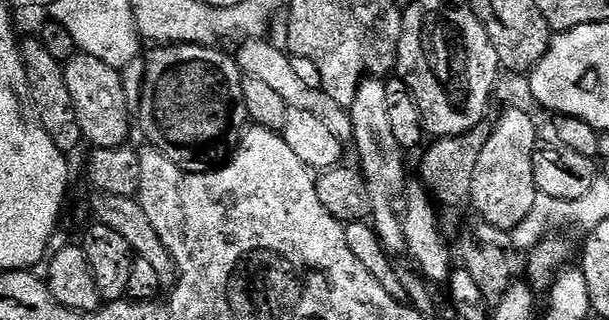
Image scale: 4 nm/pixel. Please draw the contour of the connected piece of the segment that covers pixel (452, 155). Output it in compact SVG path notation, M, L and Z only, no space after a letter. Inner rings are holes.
M490 125L474 126L472 130L456 138L436 138L430 143L431 147L428 145L422 151L423 163L419 166L420 172L423 173L422 185L427 187L428 194L442 209L444 206L445 209L451 210L447 215L442 215L441 226L444 231L449 232L451 229L454 231L460 225L459 214L455 210L468 209L473 184L473 168L477 168L481 148L485 148L485 140L489 140L490 135Z

